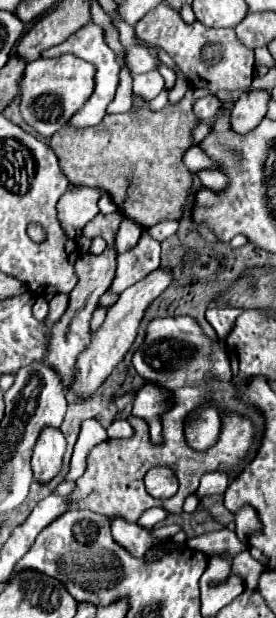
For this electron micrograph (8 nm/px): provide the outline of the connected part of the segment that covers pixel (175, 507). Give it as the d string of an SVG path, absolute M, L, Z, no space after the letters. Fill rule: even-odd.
M182 387L182 389L174 391L174 397L176 397L174 407L168 413L164 413L164 417L162 417L162 443L160 445L154 445L150 441L146 421L130 415L128 421L136 431L134 437L130 437L130 439L106 439L100 445L96 445L96 449L92 449L88 453L86 471L76 481L76 489L68 495L70 509L90 509L90 511L96 511L100 515L106 515L108 519L124 517L128 523L136 521L150 507L164 507L170 513L180 513L184 499L198 489L198 481L200 481L202 473L214 471L218 467L230 473L242 461L242 457L250 449L250 443L252 443L254 433L256 433L252 429L250 421L240 419L236 415L222 415L222 431L220 431L218 443L204 453L196 453L194 449L188 447L188 443L184 439L182 419L188 411L192 411L196 405L200 405L200 401L204 403L210 399L208 391L196 389L196 387ZM158 465L170 467L174 471L178 483L180 483L178 493L166 501L150 497L148 491L144 489L144 475L148 473L148 469L158 467Z

